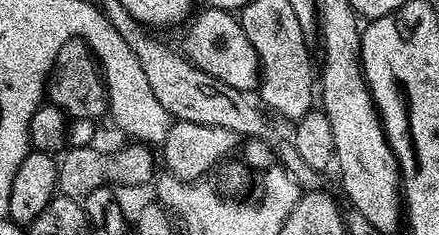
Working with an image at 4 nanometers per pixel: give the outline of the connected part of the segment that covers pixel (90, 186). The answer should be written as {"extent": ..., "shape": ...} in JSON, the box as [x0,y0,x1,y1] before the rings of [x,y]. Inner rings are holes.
{"extent":[57,142,157,201],"shape":[[[131,142],[128,144],[129,146],[121,148],[115,152],[103,152],[101,150],[97,150],[97,147],[94,145],[75,148],[70,147],[69,149],[66,149],[62,153],[57,167],[57,186],[60,195],[65,198],[82,201],[89,196],[91,192],[95,192],[95,190],[101,186],[108,185],[119,188],[122,188],[121,186],[143,186],[150,181],[151,184],[154,181],[155,158],[157,162],[156,153],[155,156],[153,154],[154,149],[146,143]]]}

